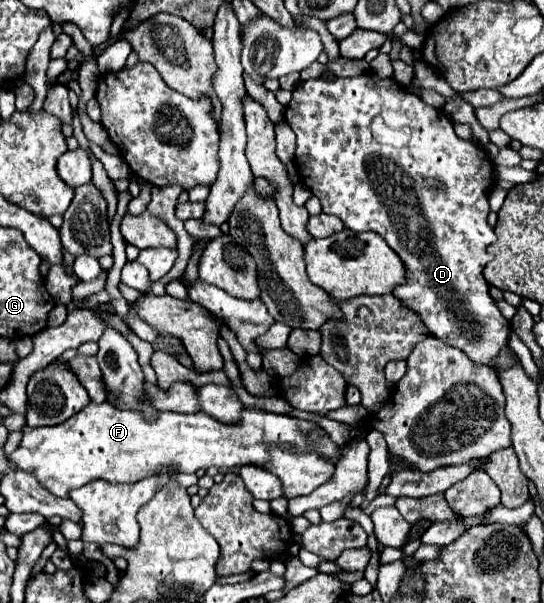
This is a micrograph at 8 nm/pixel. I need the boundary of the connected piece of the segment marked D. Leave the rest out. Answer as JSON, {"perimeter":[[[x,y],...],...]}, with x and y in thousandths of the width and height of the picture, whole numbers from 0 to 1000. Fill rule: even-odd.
{"perimeter":[[[673,121],[673,124],[662,124],[662,128],[647,128],[647,131],[618,128],[610,134],[570,131],[570,134],[548,138],[544,148],[537,151],[533,174],[526,174],[526,181],[522,181],[522,201],[544,221],[540,270],[544,270],[551,300],[577,320],[577,327],[588,330],[592,350],[629,363],[636,380],[647,380],[647,383],[688,383],[688,386],[702,390],[702,396],[713,403],[713,410],[724,413],[728,423],[735,426],[735,433],[743,436],[743,446],[750,449],[750,463],[735,476],[728,476],[728,483],[721,483],[721,489],[728,496],[735,496],[735,502],[743,502],[743,509],[750,509],[754,516],[765,516],[765,522],[772,522],[776,536],[787,542],[787,549],[801,562],[824,569],[827,575],[838,575],[838,579],[853,582],[860,589],[860,595],[868,595],[879,605],[901,605],[904,612],[915,612],[912,592],[919,589],[919,582],[938,579],[934,575],[938,536],[915,516],[912,499],[897,486],[901,473],[893,469],[893,463],[886,456],[886,446],[890,446],[890,439],[901,430],[897,420],[893,420],[893,410],[912,396],[908,380],[897,373],[897,353],[901,353],[897,313],[908,303],[908,267],[897,260],[897,254],[886,244],[868,240],[868,234],[846,231],[835,221],[831,201],[824,197],[824,191],[816,191],[816,184],[783,174],[761,154],[750,154],[728,131],[699,131],[691,121]]]}

